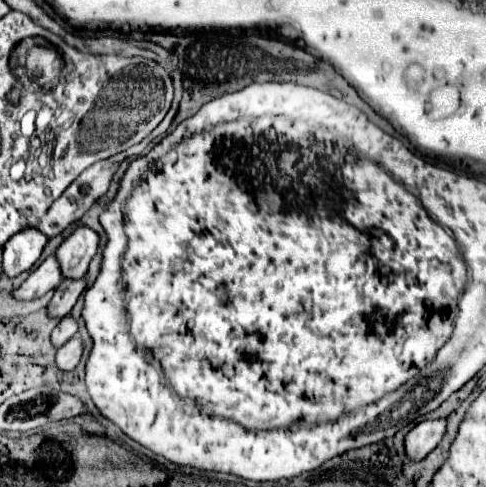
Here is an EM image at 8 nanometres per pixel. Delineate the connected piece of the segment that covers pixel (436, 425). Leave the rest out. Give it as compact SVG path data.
M435 419L435 421L421 421L417 423L407 435L405 435L405 455L411 461L421 461L425 459L441 441L445 431L445 419Z

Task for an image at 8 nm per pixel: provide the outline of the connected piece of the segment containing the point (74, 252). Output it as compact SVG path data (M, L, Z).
M79 227L55 251L61 275L65 279L81 279L87 271L91 257L97 253L97 245L99 245L99 235L89 227Z

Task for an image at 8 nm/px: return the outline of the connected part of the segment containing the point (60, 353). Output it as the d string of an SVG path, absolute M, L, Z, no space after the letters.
M73 337L73 339L69 339L61 349L57 349L55 365L57 365L61 371L71 371L71 369L75 369L75 365L79 363L81 353L83 353L83 343L81 343L79 337Z

